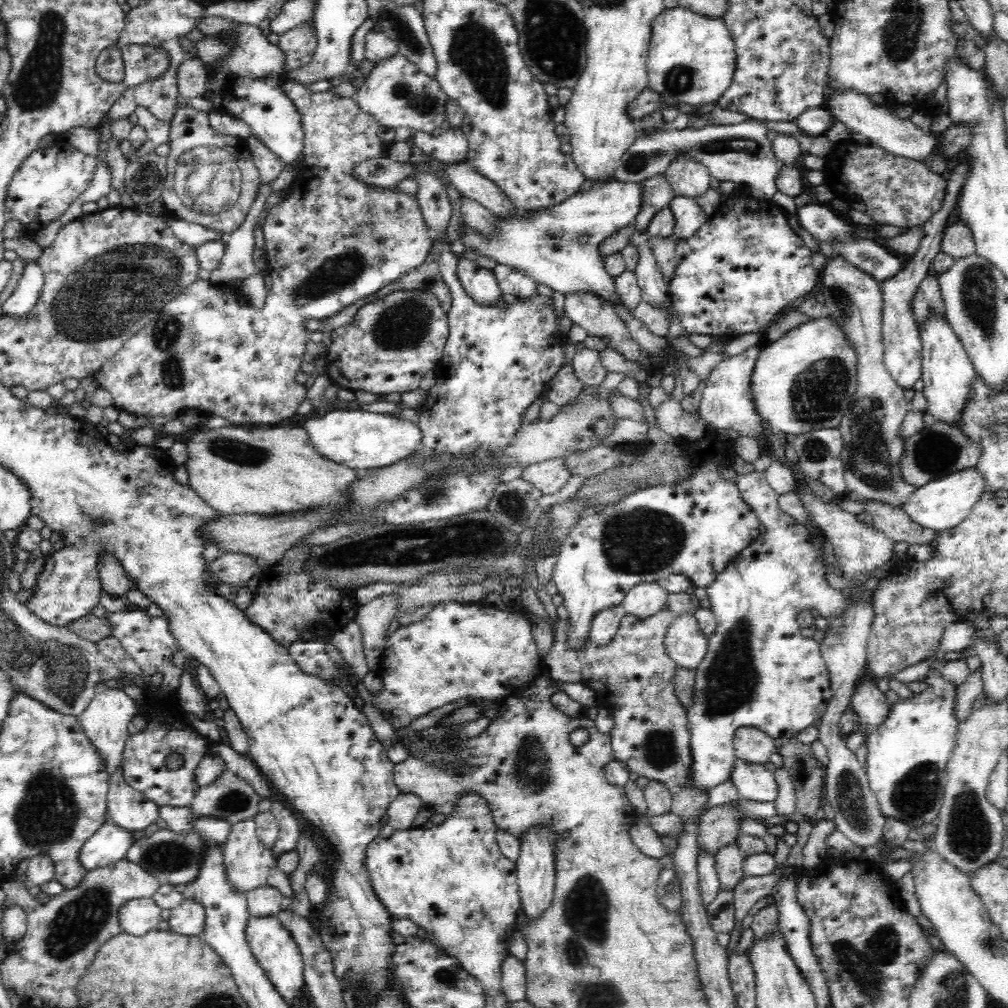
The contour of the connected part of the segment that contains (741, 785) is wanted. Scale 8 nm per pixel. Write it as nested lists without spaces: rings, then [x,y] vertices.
[[[737,759],[731,781],[739,790],[740,799],[775,802],[778,796],[775,773],[769,772],[763,765],[748,764]]]

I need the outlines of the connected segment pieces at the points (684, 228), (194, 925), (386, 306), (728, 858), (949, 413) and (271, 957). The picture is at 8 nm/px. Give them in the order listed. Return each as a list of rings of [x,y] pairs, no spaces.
[[[675,195],[670,202],[670,208],[676,220],[673,234],[678,241],[692,238],[710,218],[696,200],[684,195]]]
[[[184,899],[180,906],[171,910],[169,928],[181,935],[200,936],[205,927],[205,916],[202,904],[192,899]]]
[[[385,290],[381,296],[372,295],[364,300],[354,318],[348,324],[330,331],[332,344],[327,348],[325,373],[330,384],[348,390],[388,394],[391,392],[410,392],[419,388],[420,380],[430,370],[436,370],[438,361],[443,358],[443,351],[449,338],[448,313],[440,301],[430,291]]]
[[[726,845],[714,857],[720,889],[733,892],[744,875],[741,850],[736,845]]]
[[[930,318],[920,331],[922,344],[921,379],[924,381],[923,393],[926,396],[926,414],[930,414],[938,423],[960,429],[961,412],[973,393],[976,373],[972,363],[962,347],[961,340],[954,334],[945,318]]]
[[[251,916],[247,920],[245,933],[257,964],[265,971],[266,977],[276,987],[278,994],[282,995],[286,1004],[289,1007],[294,1006],[304,996],[305,980],[303,958],[293,935],[282,926],[277,916]]]

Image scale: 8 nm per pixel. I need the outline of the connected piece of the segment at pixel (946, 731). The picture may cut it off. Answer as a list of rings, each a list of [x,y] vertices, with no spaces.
[[[933,668],[920,682],[927,685],[926,689],[889,705],[888,717],[868,734],[866,742],[868,768],[865,772],[881,813],[912,828],[932,823],[938,817],[959,722],[955,714],[957,687]]]

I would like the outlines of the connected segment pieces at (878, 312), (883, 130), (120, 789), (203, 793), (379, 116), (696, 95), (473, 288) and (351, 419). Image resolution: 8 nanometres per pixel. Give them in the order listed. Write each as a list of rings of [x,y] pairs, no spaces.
[[[832,255],[826,260],[819,279],[822,279],[822,294],[825,296],[825,316],[841,326],[858,356],[858,386],[838,428],[844,443],[840,460],[844,467],[846,495],[902,508],[906,498],[918,490],[918,487],[906,483],[900,471],[906,438],[899,435],[899,430],[911,404],[904,399],[904,389],[884,366],[881,284],[840,255]]]
[[[846,90],[844,94],[830,92],[826,104],[828,104],[828,110],[832,112],[831,116],[843,122],[850,131],[863,134],[871,140],[872,145],[878,145],[892,154],[920,162],[926,162],[939,154],[940,134],[930,130],[922,131],[918,125],[910,121],[910,118],[898,117],[893,109],[876,108],[870,102],[868,95],[854,90]]]
[[[121,770],[109,778],[106,808],[112,823],[131,833],[144,831],[160,818],[159,806],[124,782]]]
[[[226,769],[220,778],[217,778],[198,791],[189,807],[191,813],[196,818],[216,817],[216,819],[226,820],[232,826],[238,822],[255,817],[254,814],[258,813],[258,804],[260,804],[261,798],[247,781]]]
[[[398,53],[381,60],[374,66],[367,66],[362,86],[354,95],[358,109],[364,111],[385,128],[410,126],[414,131],[421,130],[432,135],[435,128],[444,122],[446,93],[436,79],[430,79],[415,63]]]
[[[678,6],[665,9],[658,14],[650,24],[650,44],[647,56],[647,75],[649,88],[660,93],[663,98],[704,106],[718,100],[730,86],[734,68],[736,68],[736,52],[734,41],[725,25],[725,21],[718,17],[708,17],[685,10]]]
[[[460,258],[458,261],[458,279],[466,294],[478,305],[496,306],[502,301],[502,290],[493,270],[478,266],[474,261]]]
[[[356,406],[350,410],[333,410],[323,416],[314,415],[302,427],[322,457],[360,472],[385,468],[402,461],[420,446],[422,440],[420,427],[416,423],[404,421],[397,415],[364,411]]]

